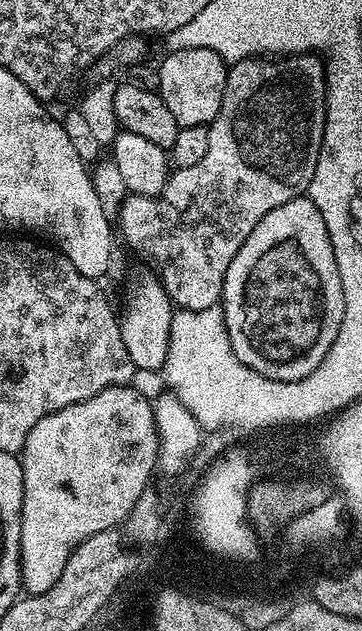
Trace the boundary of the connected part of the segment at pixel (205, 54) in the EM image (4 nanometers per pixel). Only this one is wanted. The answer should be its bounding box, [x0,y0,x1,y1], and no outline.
[157,49,227,129]

